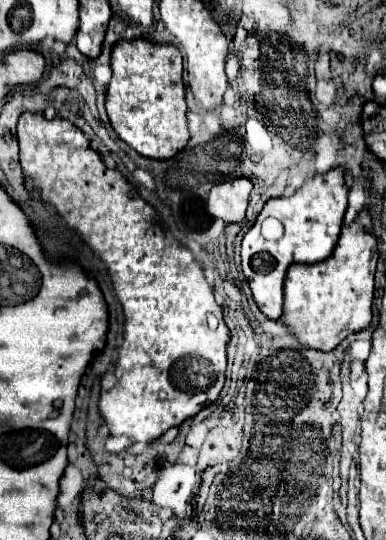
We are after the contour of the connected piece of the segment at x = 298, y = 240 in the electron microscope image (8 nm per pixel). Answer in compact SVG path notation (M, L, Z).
M335 167L323 175L307 179L291 197L269 199L259 213L255 225L245 233L241 259L243 271L259 309L269 319L283 315L281 287L291 263L319 263L333 253L347 211L345 169Z

